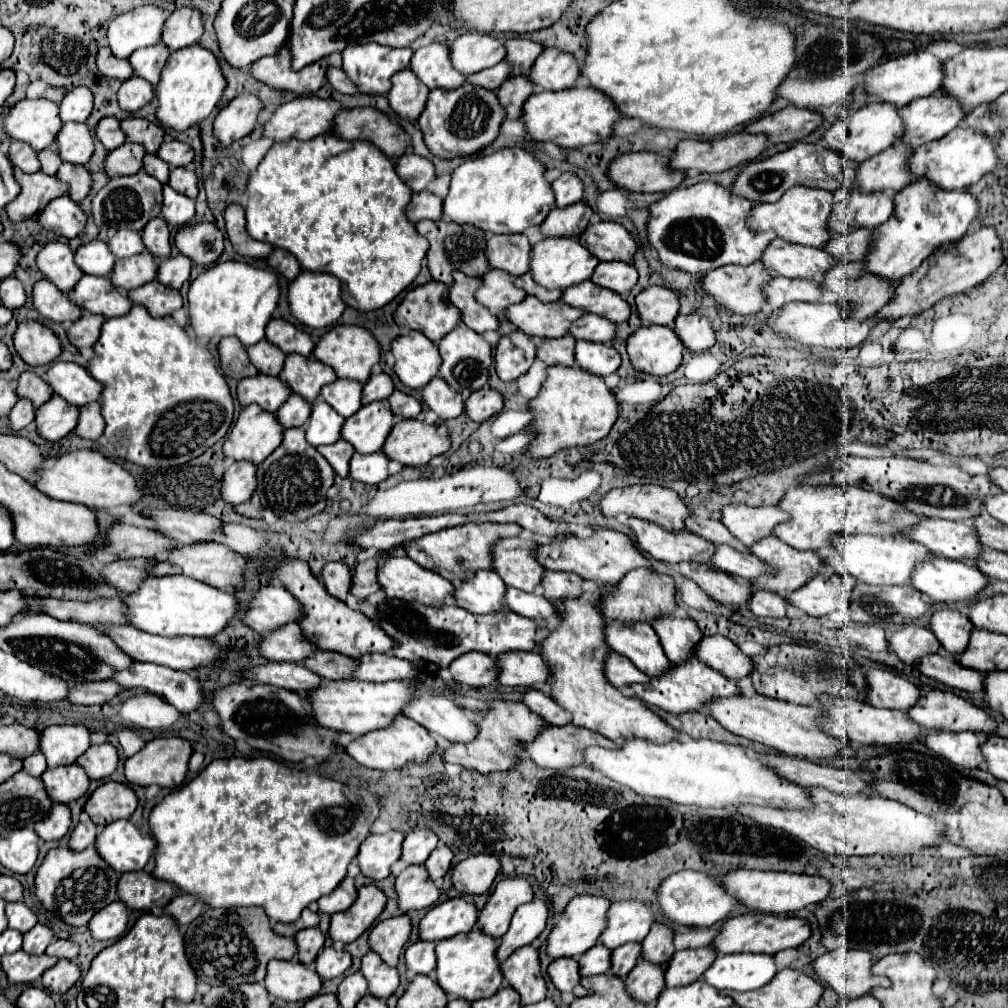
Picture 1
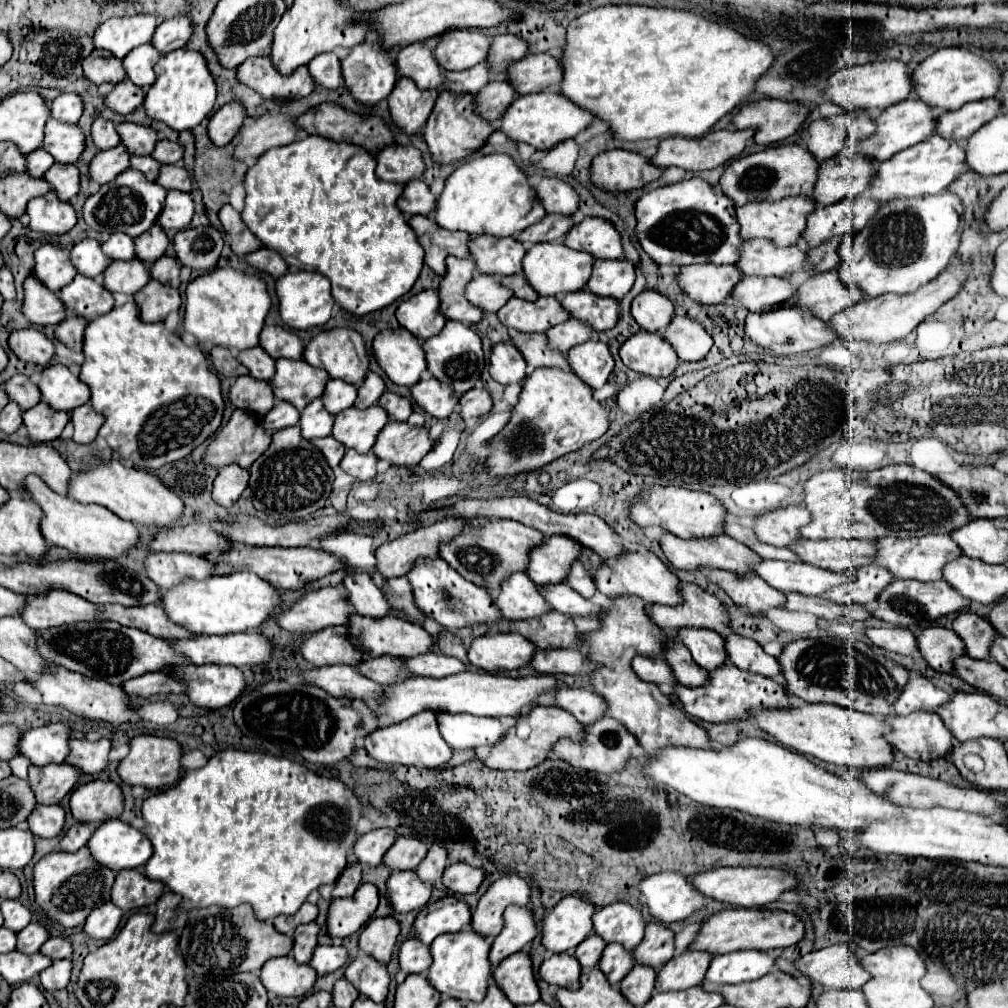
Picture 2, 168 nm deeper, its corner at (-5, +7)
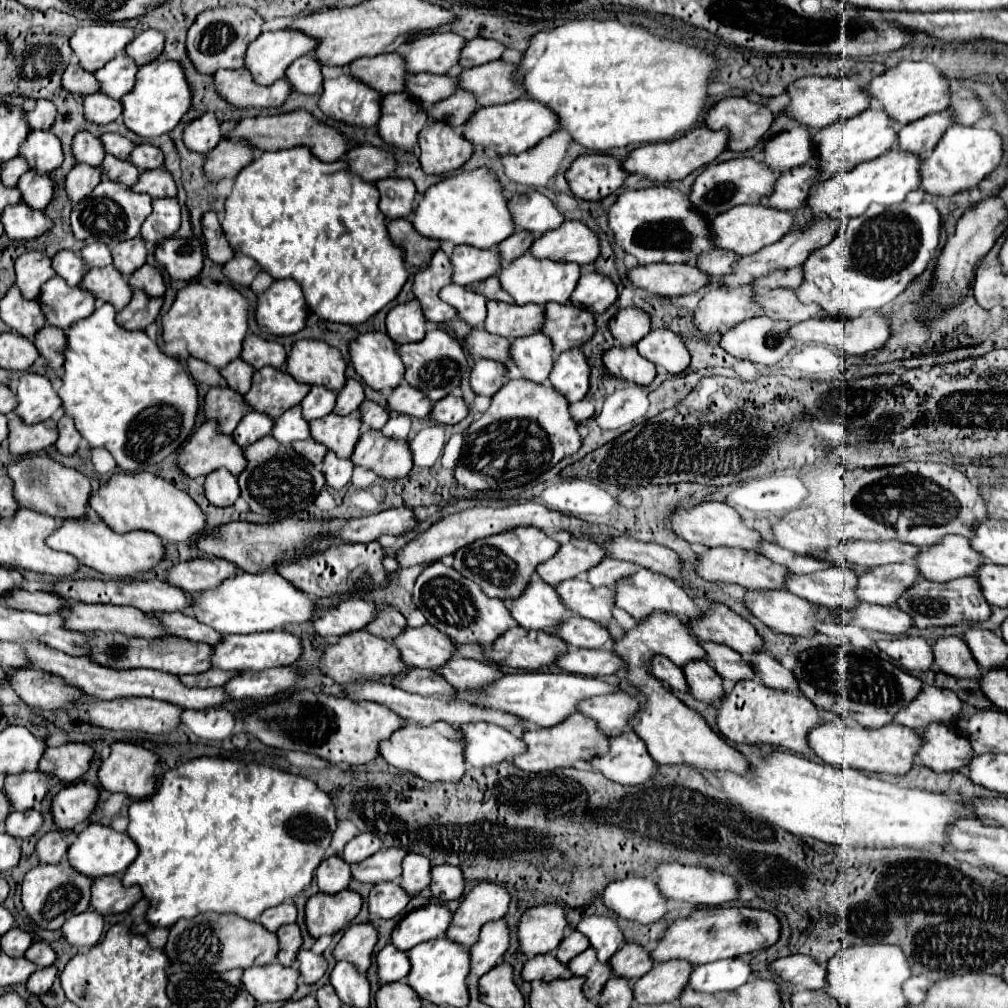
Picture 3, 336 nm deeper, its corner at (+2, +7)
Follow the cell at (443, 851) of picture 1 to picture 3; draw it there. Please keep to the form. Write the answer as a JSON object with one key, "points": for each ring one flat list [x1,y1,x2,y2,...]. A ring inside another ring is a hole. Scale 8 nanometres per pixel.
{"points":[[406,854,402,862,402,876,400,876,400,886,404,892,410,896,420,894,428,884,430,884,430,860,426,856,418,854]]}

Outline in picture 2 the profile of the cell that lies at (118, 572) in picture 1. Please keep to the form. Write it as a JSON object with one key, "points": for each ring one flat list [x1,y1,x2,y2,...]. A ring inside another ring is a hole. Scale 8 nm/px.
{"points":[[153,552,143,560,145,574,161,590,179,584,185,576,203,580,213,576,213,566,207,558,181,552]]}

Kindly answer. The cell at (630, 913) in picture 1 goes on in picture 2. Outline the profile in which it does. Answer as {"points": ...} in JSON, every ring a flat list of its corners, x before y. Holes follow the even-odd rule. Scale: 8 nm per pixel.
{"points":[[613,902,597,910,593,926,607,944,619,942,627,950,633,950,645,934,645,918,641,916,641,910,629,902]]}

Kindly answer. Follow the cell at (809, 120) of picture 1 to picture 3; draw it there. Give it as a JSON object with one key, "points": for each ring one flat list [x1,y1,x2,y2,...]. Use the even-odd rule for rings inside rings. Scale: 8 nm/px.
{"points":[[724,98,706,112,704,122,710,130,728,130,728,148,744,152,756,146,774,118,766,106,752,104,746,98]]}

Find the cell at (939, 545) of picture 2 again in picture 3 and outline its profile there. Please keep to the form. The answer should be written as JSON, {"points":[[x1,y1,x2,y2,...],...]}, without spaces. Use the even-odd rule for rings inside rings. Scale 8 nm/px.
{"points":[[946,536,940,544,922,550,922,556,914,560,922,578,932,582,950,582,964,576,974,576,984,564,980,552,976,552,968,538]]}

